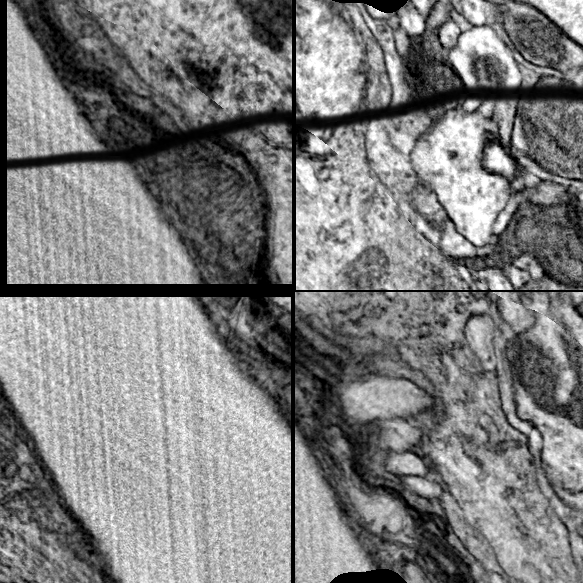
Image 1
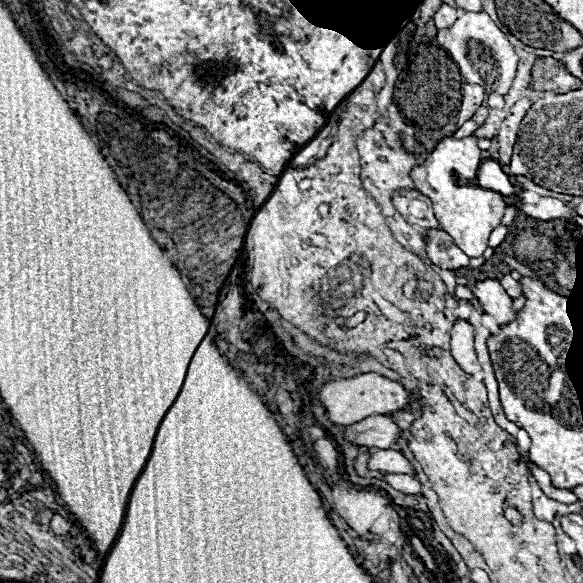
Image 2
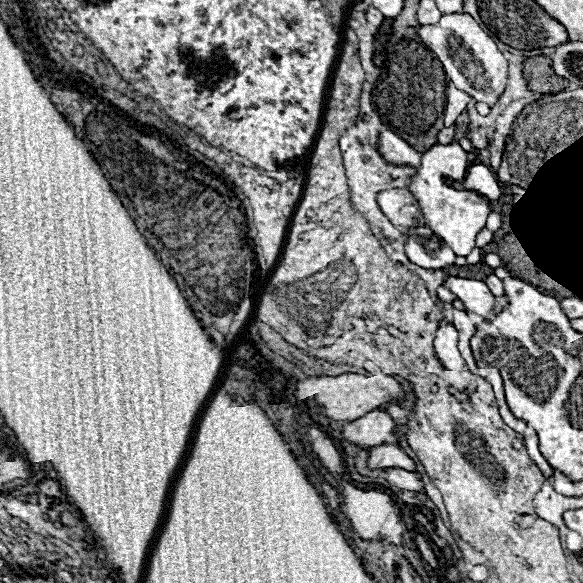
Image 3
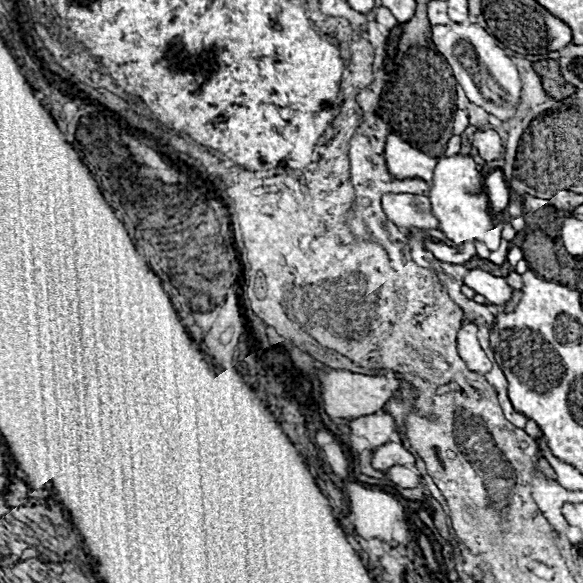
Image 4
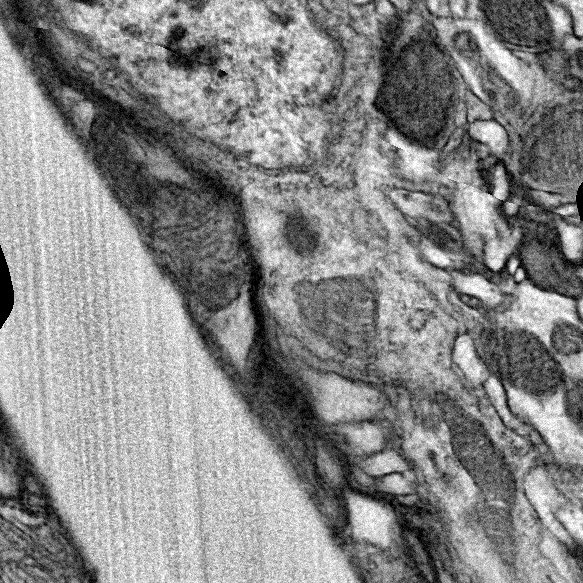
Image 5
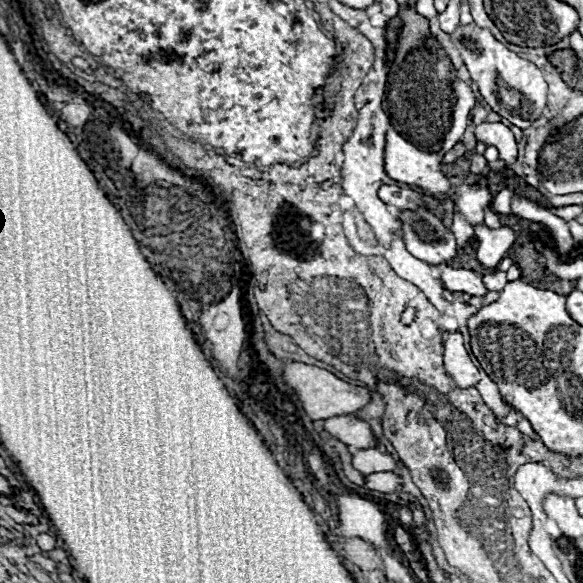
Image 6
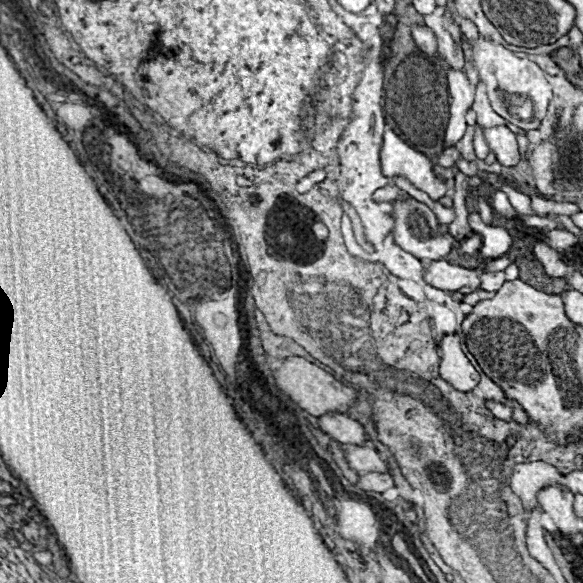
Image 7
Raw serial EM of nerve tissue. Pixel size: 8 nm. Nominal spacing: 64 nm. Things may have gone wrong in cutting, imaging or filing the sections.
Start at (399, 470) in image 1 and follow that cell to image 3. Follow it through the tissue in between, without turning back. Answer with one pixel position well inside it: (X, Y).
(387, 455)

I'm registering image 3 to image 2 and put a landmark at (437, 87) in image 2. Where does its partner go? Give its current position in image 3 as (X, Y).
(422, 88)

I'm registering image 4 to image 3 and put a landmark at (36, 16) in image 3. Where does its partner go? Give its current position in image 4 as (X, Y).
(31, 17)

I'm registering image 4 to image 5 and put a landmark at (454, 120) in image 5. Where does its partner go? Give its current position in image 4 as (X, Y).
(452, 127)

